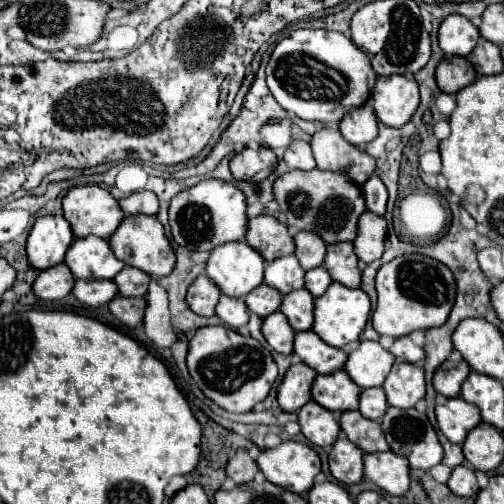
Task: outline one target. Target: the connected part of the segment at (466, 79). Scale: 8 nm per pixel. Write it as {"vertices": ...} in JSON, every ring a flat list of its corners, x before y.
{"vertices":[[444,57,436,67,436,83,442,93,458,93,476,79,474,67,466,57]]}

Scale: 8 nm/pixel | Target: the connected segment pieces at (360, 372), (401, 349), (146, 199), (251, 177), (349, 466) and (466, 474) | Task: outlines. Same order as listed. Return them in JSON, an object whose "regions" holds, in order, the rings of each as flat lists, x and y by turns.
{"regions":[[[360,341,358,347,348,355,344,371,362,389,382,387,394,361,396,359,376,341]],[[400,337,392,343,392,347,388,349,398,361,406,361,406,363,422,363,424,361,424,351,420,347,416,347,410,337]],[[142,191,142,193,134,193,130,197,124,197,118,201,122,211,126,215,138,215,138,213,144,213,144,215,156,215,158,211,158,199,154,193,150,191]],[[246,147,242,153,232,157,230,171,232,171,236,181,260,183,274,173,276,165,278,165,276,155,270,149,266,149,266,147,258,147,258,149]],[[340,437,332,451,328,453,328,465,334,479,362,479,362,451,350,443,346,437]],[[466,463,454,467,448,483,450,491,454,491,454,495,462,495,462,497,472,497,478,493,478,483,474,477,474,469]]]}

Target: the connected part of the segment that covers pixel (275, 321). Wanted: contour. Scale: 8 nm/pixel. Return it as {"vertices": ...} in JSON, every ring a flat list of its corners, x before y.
{"vertices":[[274,311,272,315,268,315,262,323,262,333,268,341,268,345,278,351,278,353,284,353,284,355,290,355,292,353,292,343,294,343,294,329,290,327,288,319,280,313,280,311]]}

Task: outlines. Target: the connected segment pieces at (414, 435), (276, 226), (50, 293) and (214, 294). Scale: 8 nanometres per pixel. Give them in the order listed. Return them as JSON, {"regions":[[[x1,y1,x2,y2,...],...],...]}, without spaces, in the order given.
{"regions":[[[388,407,382,423,380,423,386,441,390,445,390,451,394,451,396,455,404,455,410,463,410,469,422,469,422,471,430,471,434,465,438,465,442,461,442,445,438,443,436,431,432,429,428,417,416,409,400,409,400,407]],[[258,215,248,219,246,243,266,261,294,253,294,239,290,237,288,227,272,215]],[[60,263,60,265,54,265,50,269,44,269,34,285,32,285,32,291,36,297,44,299,44,301,54,301,54,299,64,299,70,289,74,287,74,275,70,273,70,269]],[[200,275,190,285,190,291,186,295,188,307,196,315,202,315,202,317,212,317,214,315,214,307,218,303,218,299,220,299,220,289,206,275]]]}

